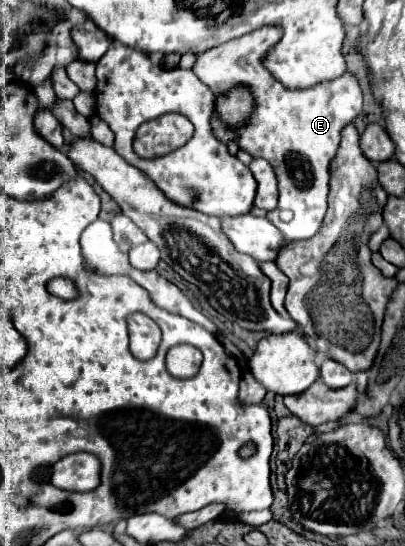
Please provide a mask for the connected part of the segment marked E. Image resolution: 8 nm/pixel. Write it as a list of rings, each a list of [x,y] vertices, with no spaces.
[[[280,25],[260,27],[248,35],[242,35],[240,39],[232,39],[224,45],[218,45],[216,49],[210,49],[208,53],[202,53],[196,61],[196,65],[192,67],[192,71],[204,85],[208,85],[212,89],[214,97],[226,95],[228,89],[232,89],[236,85],[250,89],[250,93],[254,97],[254,111],[250,113],[248,121],[244,121],[244,125],[232,129],[232,125],[222,121],[222,117],[214,109],[212,119],[210,119],[212,133],[216,135],[218,141],[222,141],[226,145],[230,141],[236,141],[240,149],[244,149],[252,157],[262,157],[272,165],[276,179],[278,179],[280,201],[278,201],[278,207],[266,215],[266,219],[284,235],[284,241],[300,241],[300,239],[308,239],[308,237],[316,235],[316,231],[322,225],[322,219],[326,213],[326,195],[328,195],[328,167],[330,167],[332,157],[336,155],[338,145],[340,145],[342,129],[346,125],[350,125],[362,111],[362,91],[360,91],[356,77],[350,71],[346,71],[338,79],[322,81],[308,89],[286,89],[264,67],[264,59],[266,59],[268,51],[276,43],[280,43],[280,39],[282,39]]]

